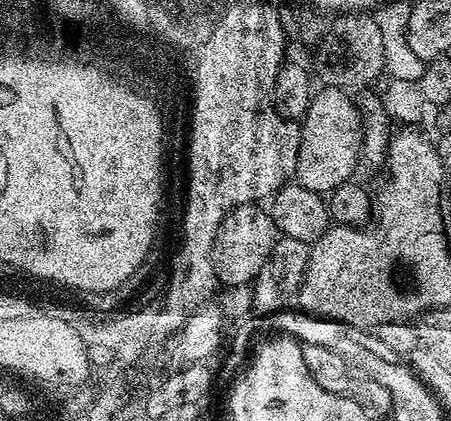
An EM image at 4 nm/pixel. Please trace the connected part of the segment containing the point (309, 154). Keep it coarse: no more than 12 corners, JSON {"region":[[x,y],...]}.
{"region":[[324,86],[300,124],[295,183],[331,194],[361,163],[365,121]]}

